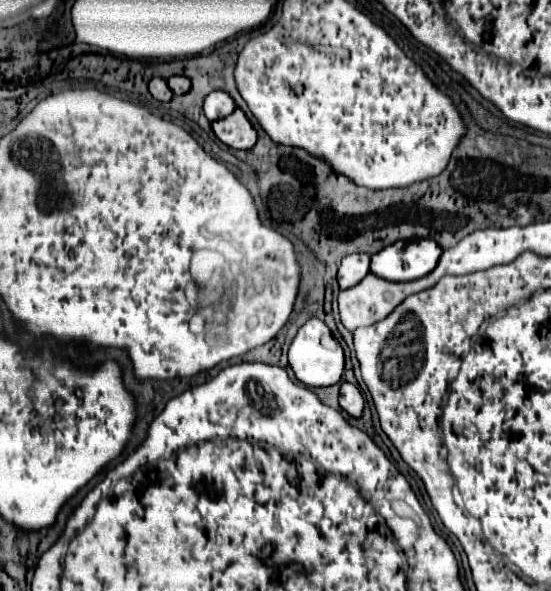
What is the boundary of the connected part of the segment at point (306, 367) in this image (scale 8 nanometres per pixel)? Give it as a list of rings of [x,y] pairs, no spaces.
[[[310,318],[296,334],[296,338],[290,344],[288,350],[288,360],[290,366],[296,374],[296,378],[310,386],[310,388],[318,388],[318,386],[332,386],[340,380],[340,376],[344,374],[344,352],[342,346],[334,340],[334,336],[330,334],[328,326],[318,320],[318,318]]]

